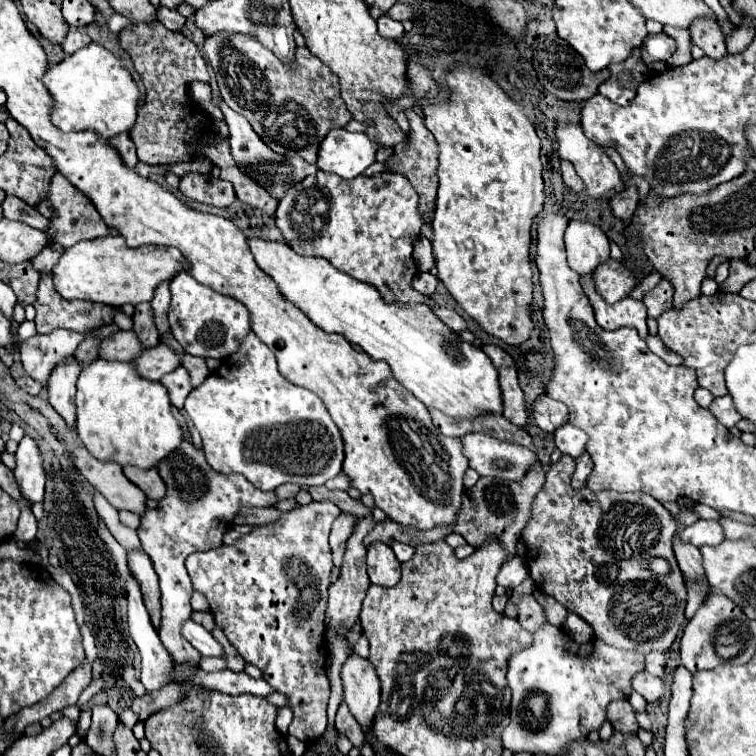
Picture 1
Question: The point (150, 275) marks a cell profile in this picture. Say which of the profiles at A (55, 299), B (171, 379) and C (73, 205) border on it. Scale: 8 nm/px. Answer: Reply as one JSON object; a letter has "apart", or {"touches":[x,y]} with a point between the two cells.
{"A":{"touches":[78,298]},"B":"apart","C":{"touches":[87,240]}}

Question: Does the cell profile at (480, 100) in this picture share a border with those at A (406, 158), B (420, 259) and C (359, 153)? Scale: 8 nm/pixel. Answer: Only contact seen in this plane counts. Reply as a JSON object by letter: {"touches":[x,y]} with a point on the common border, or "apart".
{"A":{"touches":[437,165]},"B":{"touches":[433,253]},"C":"apart"}

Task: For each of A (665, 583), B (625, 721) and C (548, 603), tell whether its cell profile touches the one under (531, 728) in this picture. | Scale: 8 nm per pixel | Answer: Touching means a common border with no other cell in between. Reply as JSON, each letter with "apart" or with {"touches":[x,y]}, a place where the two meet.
{"A":{"touches":[618,648]},"B":{"touches":[610,701]},"C":{"touches":[555,625]}}

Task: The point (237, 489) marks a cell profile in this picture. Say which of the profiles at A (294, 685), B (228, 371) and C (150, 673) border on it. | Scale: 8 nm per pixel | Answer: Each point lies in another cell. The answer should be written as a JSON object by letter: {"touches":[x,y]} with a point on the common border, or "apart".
{"A":{"touches":[191,554]},"B":{"touches":[234,473]},"C":{"touches":[165,648]}}

